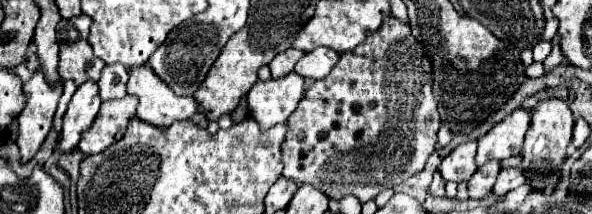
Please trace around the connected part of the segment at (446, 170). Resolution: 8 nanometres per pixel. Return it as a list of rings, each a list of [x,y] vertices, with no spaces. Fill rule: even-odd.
[[[470,141],[466,145],[456,147],[438,167],[440,175],[446,181],[468,181],[472,177],[472,173],[476,173],[478,165],[474,163],[474,155],[476,155],[476,141]]]

